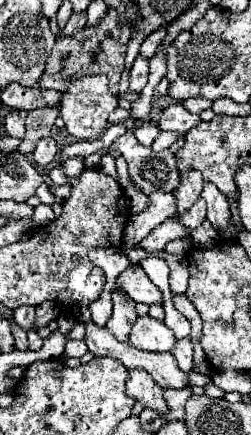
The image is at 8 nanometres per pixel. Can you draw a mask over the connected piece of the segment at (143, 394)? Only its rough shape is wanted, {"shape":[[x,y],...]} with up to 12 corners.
{"shape":[[129,373],[127,395],[167,413],[163,389],[149,373]]}

